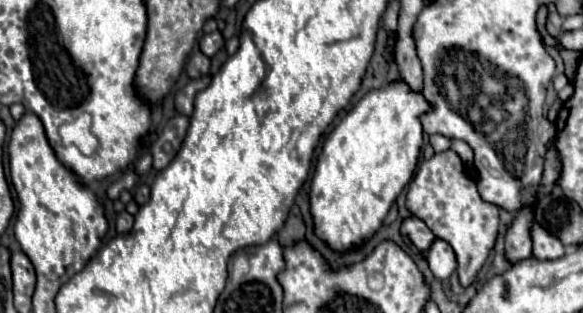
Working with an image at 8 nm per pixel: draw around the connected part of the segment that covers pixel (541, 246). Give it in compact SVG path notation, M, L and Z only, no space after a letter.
M537 220L531 222L531 242L533 242L533 256L539 260L555 260L565 254L565 246L549 234Z

